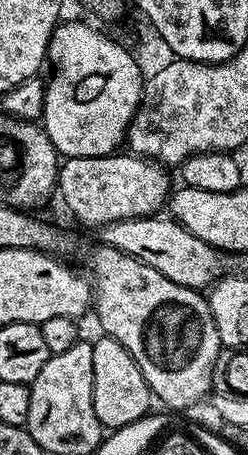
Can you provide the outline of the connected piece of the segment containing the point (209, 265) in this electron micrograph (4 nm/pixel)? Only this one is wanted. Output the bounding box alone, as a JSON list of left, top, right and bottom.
[100,216,223,291]

